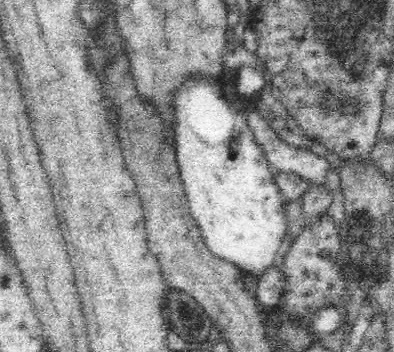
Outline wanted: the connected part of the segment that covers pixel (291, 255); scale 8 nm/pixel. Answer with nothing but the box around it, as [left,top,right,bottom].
[279,213,349,320]

